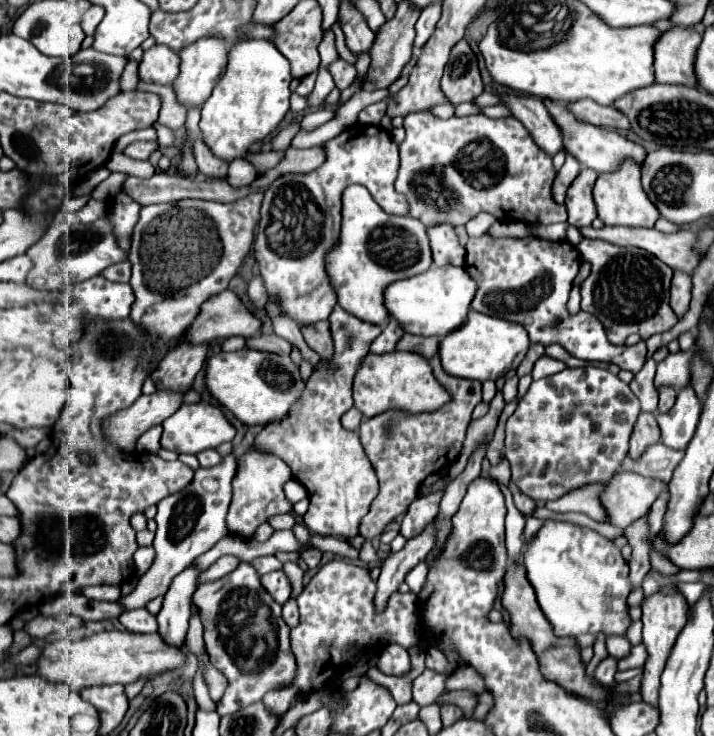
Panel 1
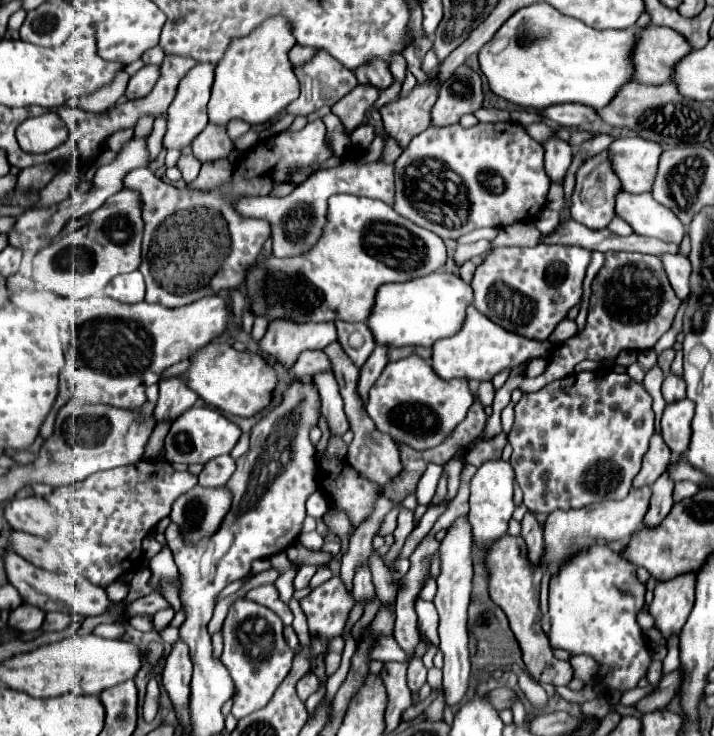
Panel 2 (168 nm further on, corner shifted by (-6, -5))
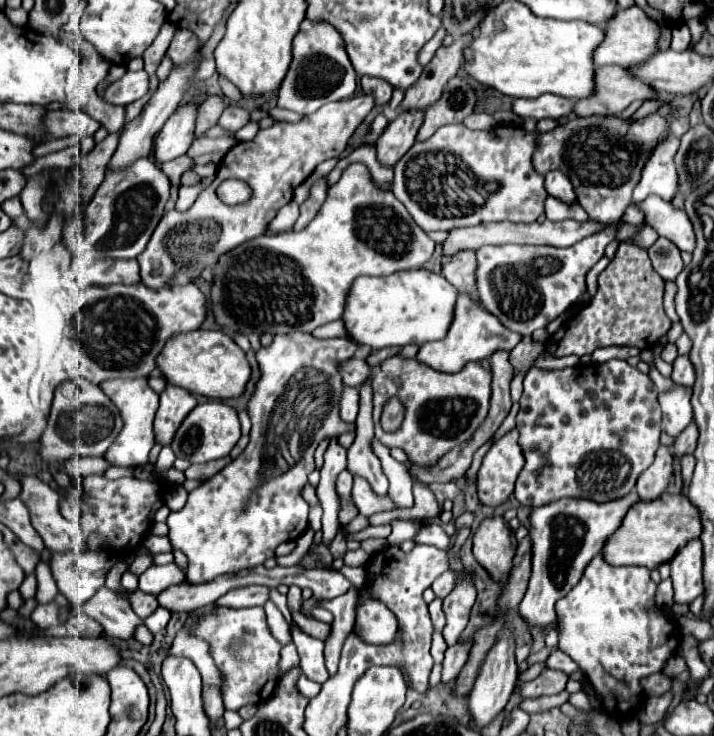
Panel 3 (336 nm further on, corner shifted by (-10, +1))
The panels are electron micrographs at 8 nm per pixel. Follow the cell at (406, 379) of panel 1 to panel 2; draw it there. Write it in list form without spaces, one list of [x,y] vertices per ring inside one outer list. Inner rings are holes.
[[[408,356],[398,362],[388,362],[376,384],[370,388],[370,400],[366,404],[368,416],[374,420],[382,434],[388,434],[396,444],[406,444],[416,450],[428,450],[466,418],[470,406],[474,404],[474,394],[470,392],[468,380],[454,378],[442,380],[434,374],[432,366],[420,356]]]

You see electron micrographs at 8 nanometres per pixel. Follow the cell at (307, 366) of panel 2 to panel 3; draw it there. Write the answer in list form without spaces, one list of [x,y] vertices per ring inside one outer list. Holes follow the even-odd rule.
[[[348,358],[338,366],[338,372],[342,374],[342,382],[346,382],[346,386],[360,386],[372,374],[372,368],[366,360]]]

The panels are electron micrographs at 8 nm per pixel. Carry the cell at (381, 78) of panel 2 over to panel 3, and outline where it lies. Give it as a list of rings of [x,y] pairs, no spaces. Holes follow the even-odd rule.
[[[362,76],[360,78],[364,94],[370,94],[376,98],[376,104],[388,102],[392,98],[392,86],[384,78],[374,78],[374,76]]]

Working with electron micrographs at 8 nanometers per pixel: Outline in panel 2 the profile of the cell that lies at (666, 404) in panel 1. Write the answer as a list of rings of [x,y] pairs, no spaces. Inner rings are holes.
[[[672,372],[666,376],[662,384],[662,396],[670,404],[672,400],[682,400],[686,396],[686,382],[682,376],[674,376]]]

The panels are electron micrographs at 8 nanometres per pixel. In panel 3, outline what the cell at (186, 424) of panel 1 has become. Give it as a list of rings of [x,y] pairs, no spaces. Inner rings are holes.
[[[204,402],[204,404],[198,404],[186,416],[186,420],[176,430],[170,446],[176,458],[184,458],[190,464],[202,464],[202,462],[210,462],[210,460],[228,456],[238,440],[240,440],[238,412],[224,402]]]

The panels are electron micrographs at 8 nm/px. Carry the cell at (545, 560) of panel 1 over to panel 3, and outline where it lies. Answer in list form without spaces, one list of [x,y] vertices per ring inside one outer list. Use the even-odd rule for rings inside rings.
[[[598,554],[586,566],[580,582],[566,594],[566,598],[560,598],[556,602],[560,638],[558,648],[582,668],[582,672],[588,676],[594,690],[602,698],[604,710],[618,720],[626,720],[632,712],[636,712],[636,708],[642,702],[640,680],[654,672],[660,672],[668,656],[680,644],[680,628],[676,626],[676,622],[654,612],[654,592],[656,584],[650,580],[650,572],[646,568],[638,566],[614,568],[604,560],[602,554]]]

